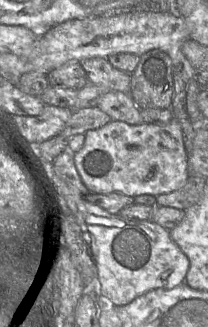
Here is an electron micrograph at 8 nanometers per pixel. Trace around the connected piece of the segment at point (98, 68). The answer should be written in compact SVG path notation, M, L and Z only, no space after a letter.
M88 58L80 61L88 81L112 91L129 93L131 74L113 67L106 58Z

